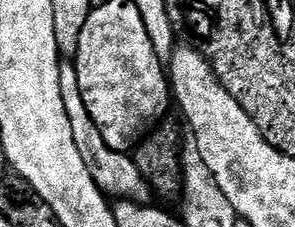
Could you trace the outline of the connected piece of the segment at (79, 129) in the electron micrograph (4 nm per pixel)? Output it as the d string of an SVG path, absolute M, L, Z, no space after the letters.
M60 63L59 69L61 70L61 98L65 98L65 114L69 114L69 126L73 126L73 142L77 142L77 150L81 153L81 158L85 158L85 166L89 166L89 174L93 174L93 182L103 193L116 201L133 200L137 204L146 205L150 201L147 199L153 196L152 189L134 159L126 152L113 150L109 142L101 138L101 130L97 130L93 118L89 118L89 110L85 110L74 63Z

